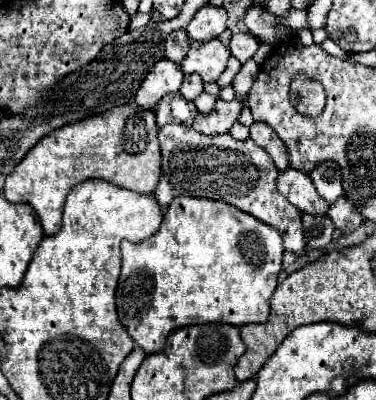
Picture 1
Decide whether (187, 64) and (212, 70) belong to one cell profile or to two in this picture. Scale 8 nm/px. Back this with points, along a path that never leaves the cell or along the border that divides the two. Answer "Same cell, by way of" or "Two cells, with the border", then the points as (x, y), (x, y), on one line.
Same cell, by way of (203, 65)

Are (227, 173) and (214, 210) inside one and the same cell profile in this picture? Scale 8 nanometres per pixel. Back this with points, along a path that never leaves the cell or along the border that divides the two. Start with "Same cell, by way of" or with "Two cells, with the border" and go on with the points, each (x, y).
Two cells, with the border (206, 198), (234, 205), (234, 207), (253, 215), (256, 219), (275, 227), (282, 236), (285, 248)

